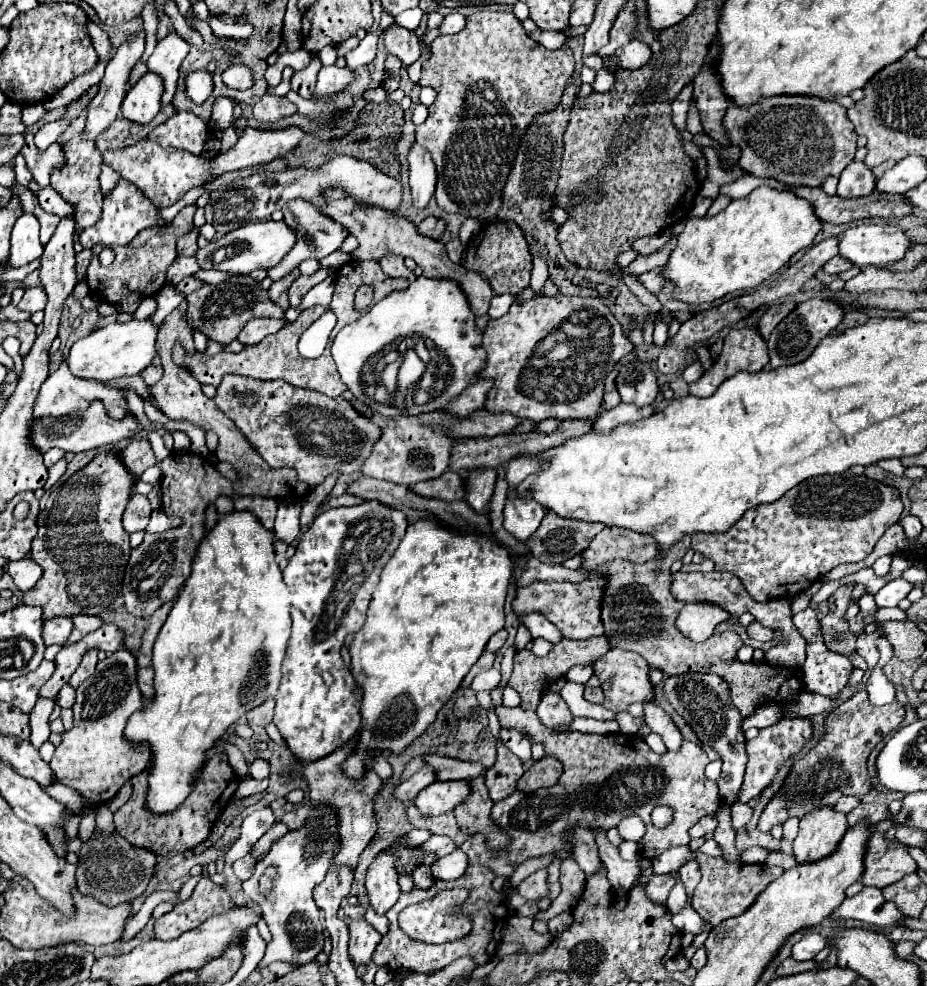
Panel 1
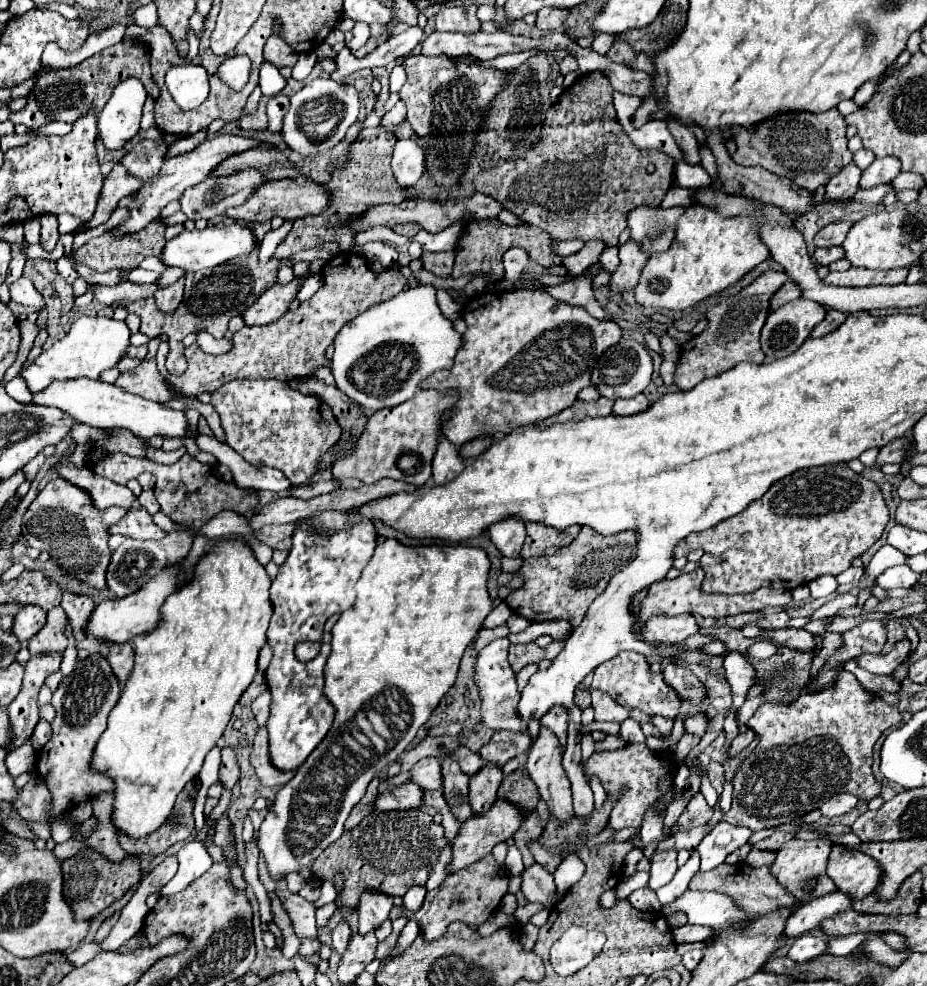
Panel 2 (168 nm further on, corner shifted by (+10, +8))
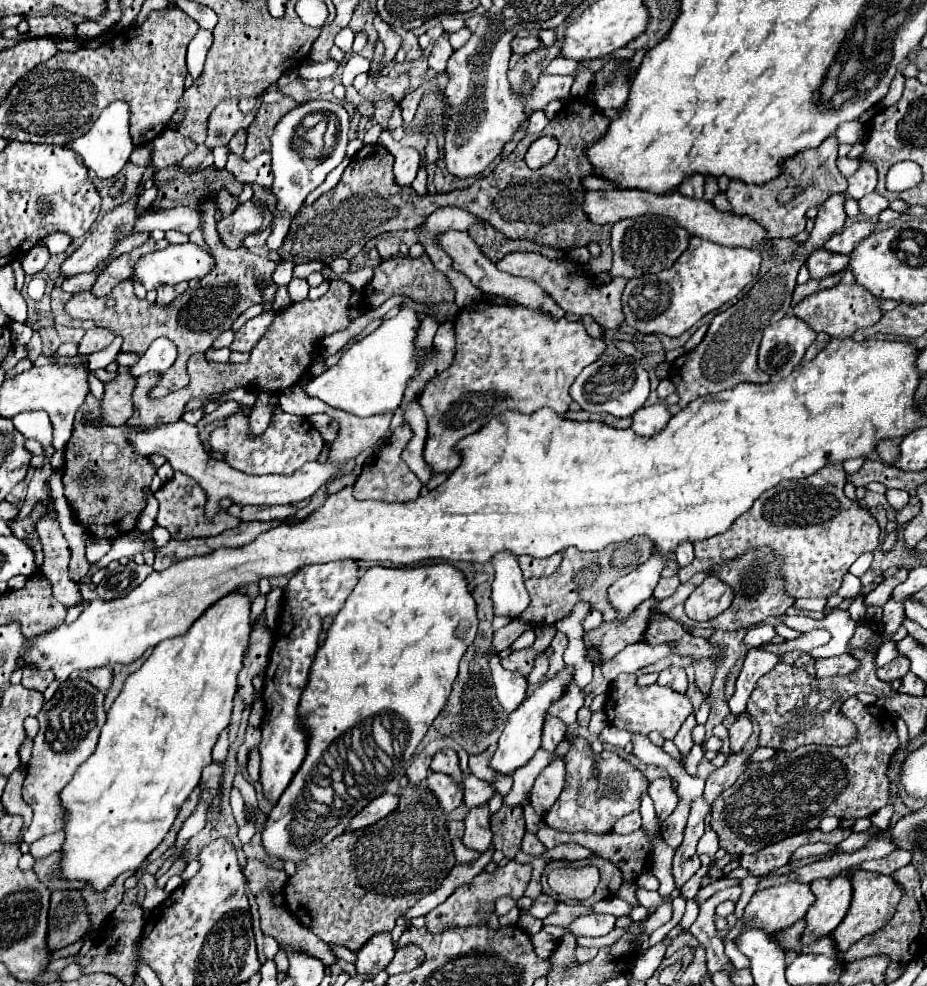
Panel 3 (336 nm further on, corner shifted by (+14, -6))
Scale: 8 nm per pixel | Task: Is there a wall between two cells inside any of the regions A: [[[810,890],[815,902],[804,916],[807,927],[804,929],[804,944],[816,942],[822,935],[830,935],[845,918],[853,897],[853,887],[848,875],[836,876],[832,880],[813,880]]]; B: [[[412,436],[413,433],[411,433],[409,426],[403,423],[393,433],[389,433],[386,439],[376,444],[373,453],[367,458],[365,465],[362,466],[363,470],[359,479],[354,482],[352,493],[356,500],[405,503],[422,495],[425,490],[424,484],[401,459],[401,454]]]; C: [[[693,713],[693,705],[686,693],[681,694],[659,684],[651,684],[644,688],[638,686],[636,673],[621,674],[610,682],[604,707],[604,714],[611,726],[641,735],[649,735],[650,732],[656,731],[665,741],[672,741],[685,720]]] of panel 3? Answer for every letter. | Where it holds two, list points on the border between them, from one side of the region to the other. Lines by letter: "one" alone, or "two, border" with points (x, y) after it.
A: one
B: one
C: one

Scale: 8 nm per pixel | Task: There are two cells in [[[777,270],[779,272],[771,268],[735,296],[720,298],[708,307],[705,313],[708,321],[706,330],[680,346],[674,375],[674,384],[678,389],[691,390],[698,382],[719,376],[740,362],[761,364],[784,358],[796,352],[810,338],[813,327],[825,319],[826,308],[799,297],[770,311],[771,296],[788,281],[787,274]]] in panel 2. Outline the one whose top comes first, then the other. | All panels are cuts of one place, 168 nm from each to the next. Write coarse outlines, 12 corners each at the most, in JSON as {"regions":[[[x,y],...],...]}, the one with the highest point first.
{"regions":[[[775,268],[710,305],[680,346],[674,384],[691,390],[740,362],[766,362],[760,333]],[[797,298],[768,312],[760,333],[766,362],[793,354],[826,308]]]}

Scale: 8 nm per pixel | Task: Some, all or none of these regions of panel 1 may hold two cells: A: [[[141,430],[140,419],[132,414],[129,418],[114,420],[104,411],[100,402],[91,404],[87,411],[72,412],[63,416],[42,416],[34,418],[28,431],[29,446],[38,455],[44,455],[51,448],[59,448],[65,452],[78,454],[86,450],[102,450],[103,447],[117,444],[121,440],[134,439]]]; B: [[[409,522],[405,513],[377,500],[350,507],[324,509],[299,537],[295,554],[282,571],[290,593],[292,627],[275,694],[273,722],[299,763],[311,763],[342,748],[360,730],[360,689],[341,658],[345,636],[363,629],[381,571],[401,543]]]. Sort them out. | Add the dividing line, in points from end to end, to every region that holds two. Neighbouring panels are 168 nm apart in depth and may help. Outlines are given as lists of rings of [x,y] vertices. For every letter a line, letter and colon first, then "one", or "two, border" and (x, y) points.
A: one
B: one

